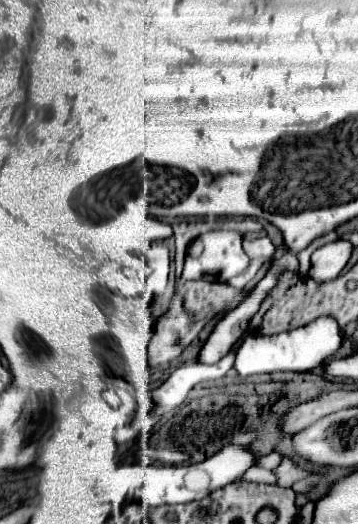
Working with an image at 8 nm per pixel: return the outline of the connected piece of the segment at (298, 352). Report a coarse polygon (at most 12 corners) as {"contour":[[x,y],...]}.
{"contour":[[322,315],[280,335],[246,335],[234,369],[312,371],[340,347]]}

